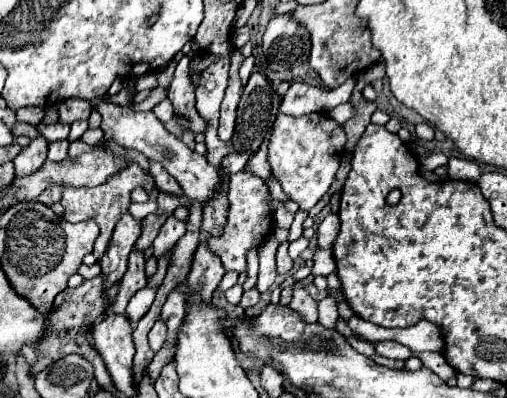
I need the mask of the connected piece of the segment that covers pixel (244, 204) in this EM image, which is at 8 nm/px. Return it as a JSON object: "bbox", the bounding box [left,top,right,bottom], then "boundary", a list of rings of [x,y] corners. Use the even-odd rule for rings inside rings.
{"bbox":[208,171,272,271],"boundary":[[[240,171],[230,175],[230,189],[228,189],[228,223],[224,229],[224,237],[212,237],[208,245],[212,245],[212,253],[216,253],[222,261],[226,271],[246,271],[246,251],[252,245],[260,245],[264,237],[272,233],[272,211],[268,209],[268,185],[254,173]]]}

